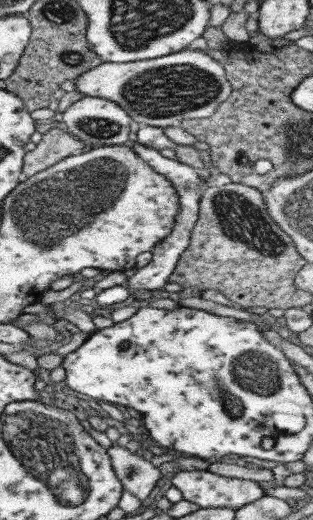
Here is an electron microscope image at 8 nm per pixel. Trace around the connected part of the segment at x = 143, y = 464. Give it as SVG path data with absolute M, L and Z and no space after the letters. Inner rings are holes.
M113 444L108 448L111 467L125 490L141 501L149 498L151 490L161 478L161 472L143 457L131 453L129 449Z

